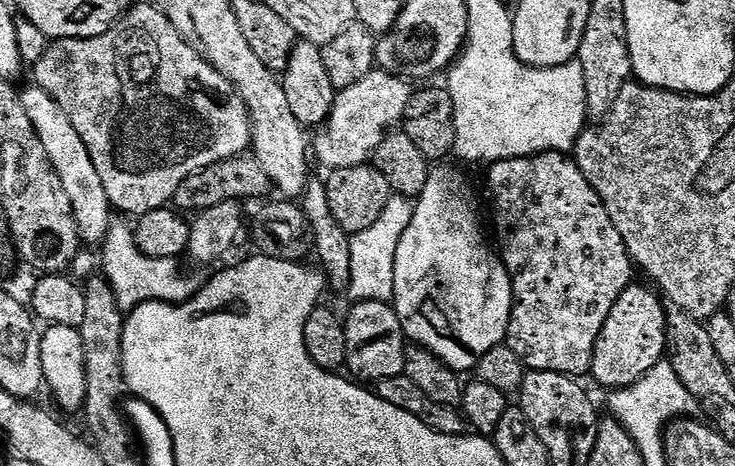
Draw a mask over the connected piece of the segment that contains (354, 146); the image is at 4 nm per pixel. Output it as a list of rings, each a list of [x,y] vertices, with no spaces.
[[[373,70],[362,78],[362,82],[354,82],[354,86],[346,86],[339,89],[336,100],[332,103],[332,112],[324,121],[320,132],[314,136],[314,156],[325,164],[325,169],[345,168],[346,166],[358,166],[367,164],[373,159],[373,152],[378,150],[383,140],[403,121],[406,114],[406,106],[410,104],[410,98],[414,91],[413,85],[402,76],[395,76],[389,72]]]

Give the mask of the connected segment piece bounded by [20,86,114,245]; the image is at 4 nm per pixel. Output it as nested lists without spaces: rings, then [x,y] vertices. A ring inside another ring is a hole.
[[[29,86],[20,92],[22,106],[26,106],[26,114],[30,122],[34,122],[34,130],[40,139],[42,150],[52,163],[52,169],[62,178],[62,190],[66,190],[66,198],[70,198],[72,209],[76,212],[76,222],[80,226],[83,243],[99,245],[108,236],[108,230],[114,223],[114,209],[106,198],[106,186],[102,186],[102,178],[98,178],[98,170],[94,170],[94,162],[90,158],[90,150],[86,150],[86,142],[74,130],[74,122],[66,118],[66,110],[58,106],[44,88]]]

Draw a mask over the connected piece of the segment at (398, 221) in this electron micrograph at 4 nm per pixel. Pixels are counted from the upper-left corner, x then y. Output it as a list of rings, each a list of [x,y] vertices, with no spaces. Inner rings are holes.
[[[393,194],[390,202],[386,202],[386,210],[374,221],[370,230],[362,230],[350,240],[350,280],[346,289],[353,301],[373,300],[391,301],[394,297],[394,258],[398,254],[398,242],[402,242],[402,234],[406,234],[406,226],[410,226],[410,218],[414,218],[414,204],[411,199]]]

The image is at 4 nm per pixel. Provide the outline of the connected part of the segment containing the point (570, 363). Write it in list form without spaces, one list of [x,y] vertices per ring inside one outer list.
[[[539,152],[536,156],[523,156],[522,158],[510,158],[509,160],[494,160],[487,165],[488,168],[488,196],[492,199],[492,216],[496,219],[496,240],[498,245],[498,255],[508,269],[509,276],[512,277],[512,316],[508,319],[508,335],[506,343],[514,354],[520,356],[520,361],[525,369],[533,372],[557,372],[563,376],[573,378],[584,378],[591,373],[594,362],[594,346],[598,342],[598,334],[602,334],[606,318],[618,302],[618,298],[633,283],[634,261],[628,255],[628,247],[624,245],[622,234],[610,222],[610,214],[606,214],[606,206],[602,198],[586,182],[586,174],[576,164],[571,155],[563,152]]]

